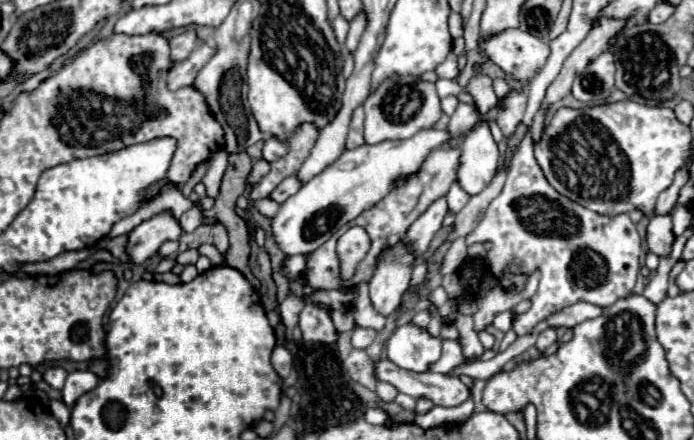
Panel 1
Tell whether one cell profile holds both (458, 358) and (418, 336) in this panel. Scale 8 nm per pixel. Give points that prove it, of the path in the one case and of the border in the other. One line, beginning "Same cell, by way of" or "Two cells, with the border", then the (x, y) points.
Two cells, with the border (427, 372), (428, 367), (431, 364), (436, 364), (436, 361), (440, 360), (442, 352), (442, 339)

